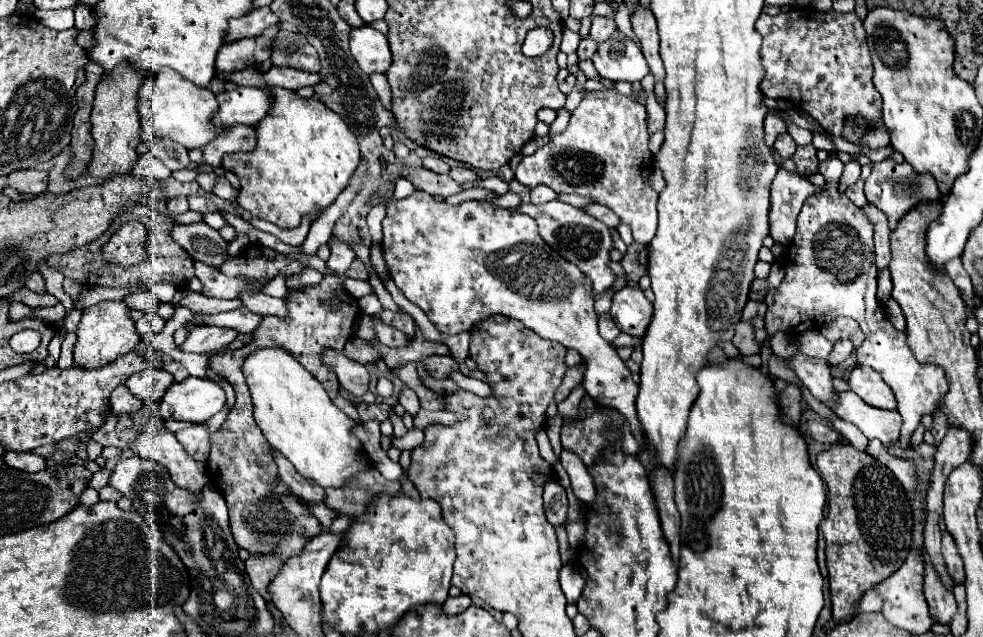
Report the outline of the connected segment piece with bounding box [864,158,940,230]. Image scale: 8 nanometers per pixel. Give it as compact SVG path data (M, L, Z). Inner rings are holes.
M884 160L884 162L874 162L872 164L872 174L868 176L866 184L864 184L864 192L866 192L866 198L868 202L872 202L878 210L882 210L888 218L888 226L890 230L896 230L900 218L914 210L920 202L934 202L934 200L940 200L940 190L938 190L938 184L934 180L934 176L930 174L918 174L914 172L914 168L908 164L908 162L894 162L894 160Z

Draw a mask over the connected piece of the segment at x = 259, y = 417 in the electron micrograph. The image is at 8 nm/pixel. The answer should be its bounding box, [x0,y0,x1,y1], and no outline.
[242,348,366,488]

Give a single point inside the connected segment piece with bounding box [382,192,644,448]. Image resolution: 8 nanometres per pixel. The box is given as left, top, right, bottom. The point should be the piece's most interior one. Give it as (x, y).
(460, 264)

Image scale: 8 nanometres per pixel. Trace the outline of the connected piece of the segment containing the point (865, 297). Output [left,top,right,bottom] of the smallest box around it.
[764,156,948,450]

